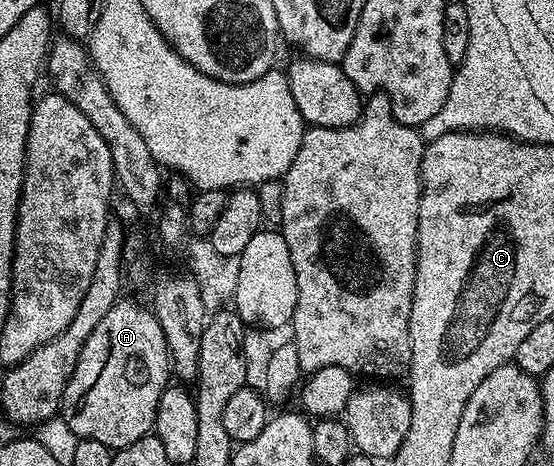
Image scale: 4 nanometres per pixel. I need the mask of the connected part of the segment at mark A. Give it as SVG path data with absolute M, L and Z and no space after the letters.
M124 297L112 306L106 317L102 317L102 322L95 327L94 333L86 337L86 345L82 345L82 353L78 357L78 365L74 365L74 373L64 390L59 414L66 425L74 429L77 439L102 441L102 445L119 449L134 445L134 441L153 434L158 401L168 386L170 360L162 325L158 325L156 315L145 304L143 307L142 304L131 303L128 297Z

